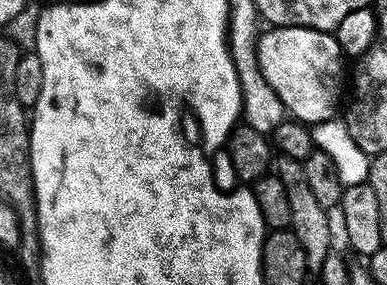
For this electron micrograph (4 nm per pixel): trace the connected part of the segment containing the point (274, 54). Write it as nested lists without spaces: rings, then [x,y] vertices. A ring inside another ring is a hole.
[[[273,26],[258,36],[257,53],[263,78],[267,78],[292,119],[312,126],[338,115],[336,104],[341,96],[341,83],[347,80],[347,68],[345,72],[346,61],[333,32]]]

